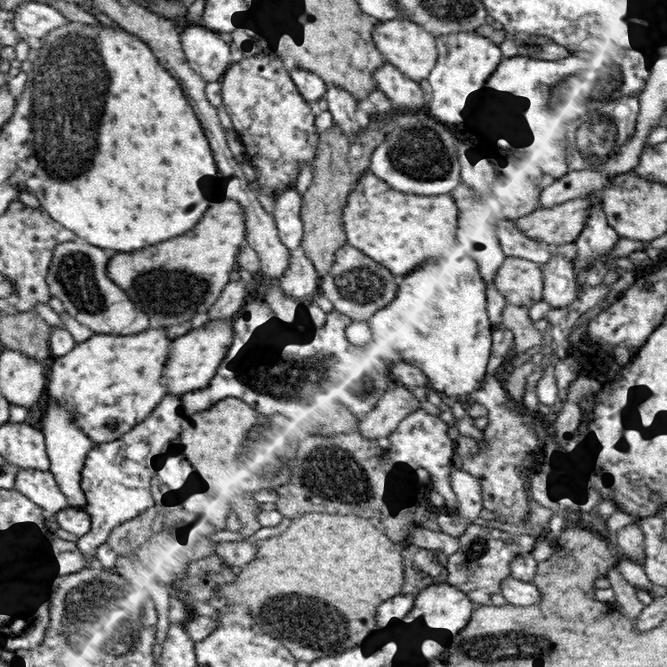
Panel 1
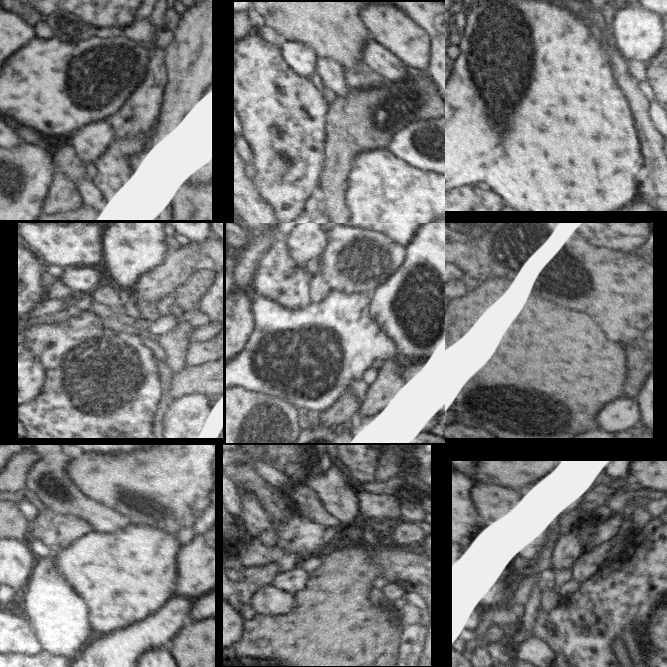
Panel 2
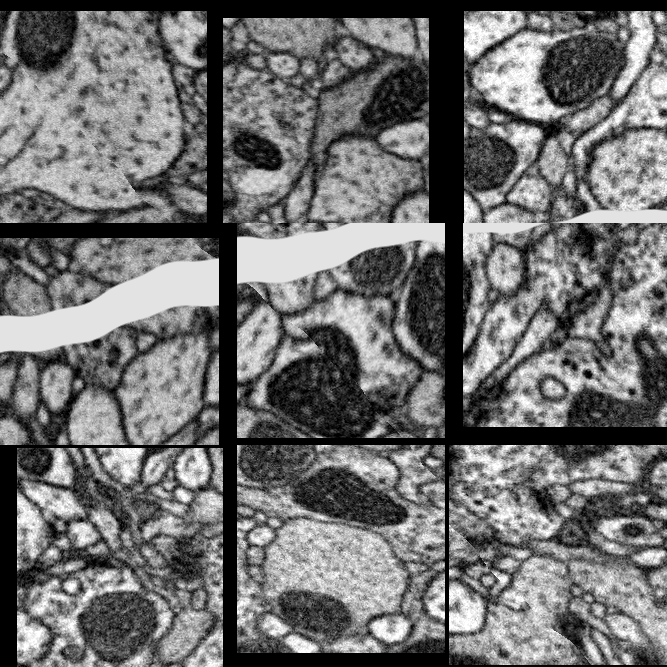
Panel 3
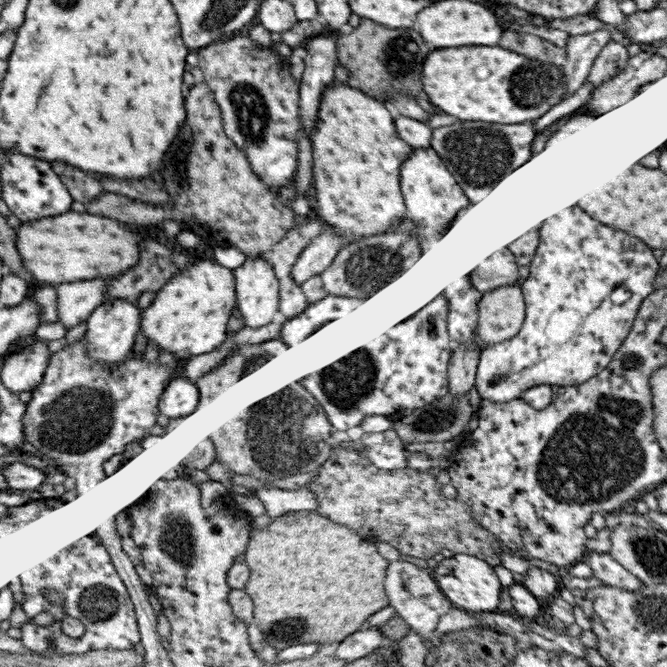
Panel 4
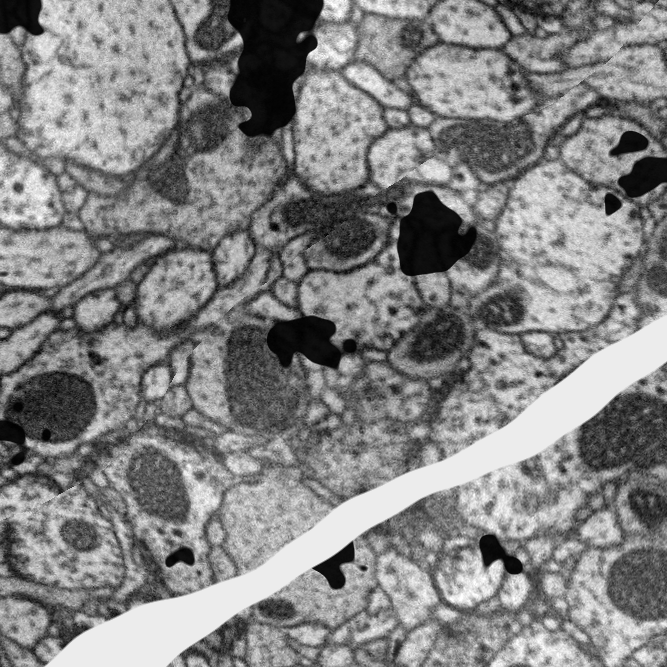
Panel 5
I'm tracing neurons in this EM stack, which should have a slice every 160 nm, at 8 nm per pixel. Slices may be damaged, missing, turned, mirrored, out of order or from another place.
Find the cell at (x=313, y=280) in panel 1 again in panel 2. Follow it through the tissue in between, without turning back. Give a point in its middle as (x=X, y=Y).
(x=306, y=241)

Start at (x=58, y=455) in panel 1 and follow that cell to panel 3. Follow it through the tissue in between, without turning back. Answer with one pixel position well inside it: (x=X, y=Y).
(x=98, y=439)

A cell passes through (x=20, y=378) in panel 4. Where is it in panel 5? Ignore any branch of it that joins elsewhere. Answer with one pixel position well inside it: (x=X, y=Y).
(x=2, y=356)

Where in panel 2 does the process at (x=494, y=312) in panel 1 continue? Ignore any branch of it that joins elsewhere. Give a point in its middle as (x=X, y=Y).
(x=17, y=181)

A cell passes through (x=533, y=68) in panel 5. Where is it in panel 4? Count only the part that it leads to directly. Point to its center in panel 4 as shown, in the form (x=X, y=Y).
(x=523, y=44)

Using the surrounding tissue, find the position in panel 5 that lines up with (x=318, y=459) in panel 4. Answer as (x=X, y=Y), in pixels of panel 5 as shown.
(x=297, y=420)

